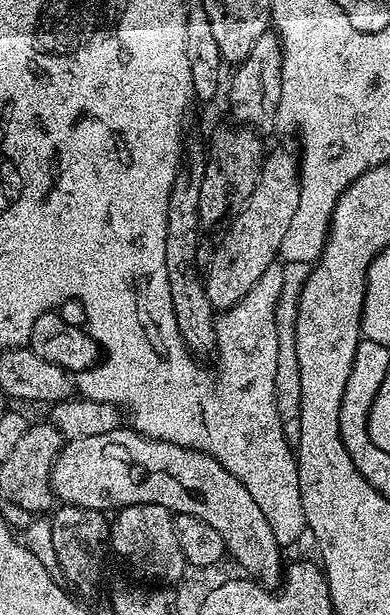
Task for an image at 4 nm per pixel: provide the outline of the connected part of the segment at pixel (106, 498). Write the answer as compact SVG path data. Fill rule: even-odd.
M121 425L112 432L69 440L56 457L50 480L55 496L71 507L114 513L128 505L151 503L164 505L175 515L191 515L203 519L205 523L212 525L212 529L216 529L216 533L220 533L220 537L224 537L229 558L238 563L247 576L253 577L267 589L277 588L283 578L284 547L279 543L268 517L264 517L264 509L256 505L256 497L252 497L252 493L244 489L244 485L235 475L228 473L228 469L224 469L220 461L202 451L172 445L159 439L147 439L129 426Z

